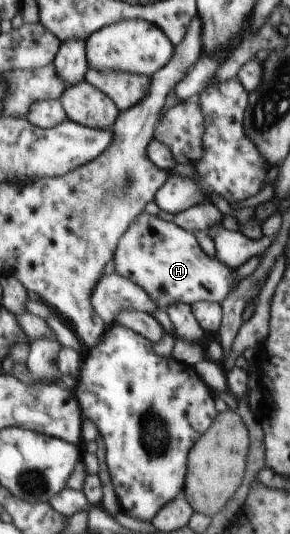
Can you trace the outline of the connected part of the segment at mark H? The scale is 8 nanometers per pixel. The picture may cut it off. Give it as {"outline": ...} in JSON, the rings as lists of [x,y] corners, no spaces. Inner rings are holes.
{"outline":[[[147,212],[135,219],[134,225],[122,239],[115,264],[117,272],[144,287],[157,305],[166,311],[171,305],[177,305],[177,303],[186,303],[187,305],[196,305],[197,302],[205,301],[223,303],[235,291],[238,283],[235,279],[236,269],[231,269],[229,265],[223,263],[219,256],[207,255],[195,233],[183,229],[177,225],[177,222],[165,221],[158,214]]]}

